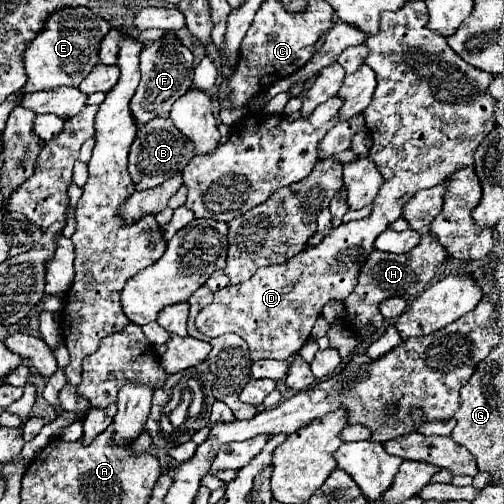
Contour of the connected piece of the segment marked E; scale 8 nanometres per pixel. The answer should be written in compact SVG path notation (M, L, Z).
M86 6L60 8L48 16L44 22L44 30L36 34L36 38L28 44L24 52L24 70L26 70L26 86L22 86L22 94L34 90L50 90L58 86L78 86L84 76L98 64L100 42L108 34L110 24L100 16L90 16Z

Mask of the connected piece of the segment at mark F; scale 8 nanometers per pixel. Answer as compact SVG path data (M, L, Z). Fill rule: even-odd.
M174 32L164 34L164 38L144 46L140 54L140 72L142 80L138 84L138 90L130 102L130 110L136 118L136 124L146 124L156 116L168 114L170 106L190 90L192 86L192 68L194 68L194 56L192 52L176 38Z

